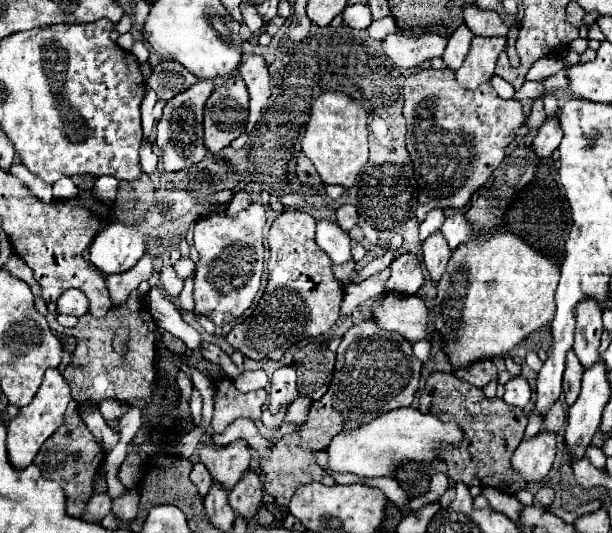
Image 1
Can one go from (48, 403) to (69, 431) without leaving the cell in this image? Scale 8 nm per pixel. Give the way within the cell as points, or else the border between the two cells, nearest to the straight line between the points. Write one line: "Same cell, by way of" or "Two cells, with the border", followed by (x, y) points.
Two cells, with the border (33, 463), (42, 444), (62, 425), (68, 404), (73, 399)

